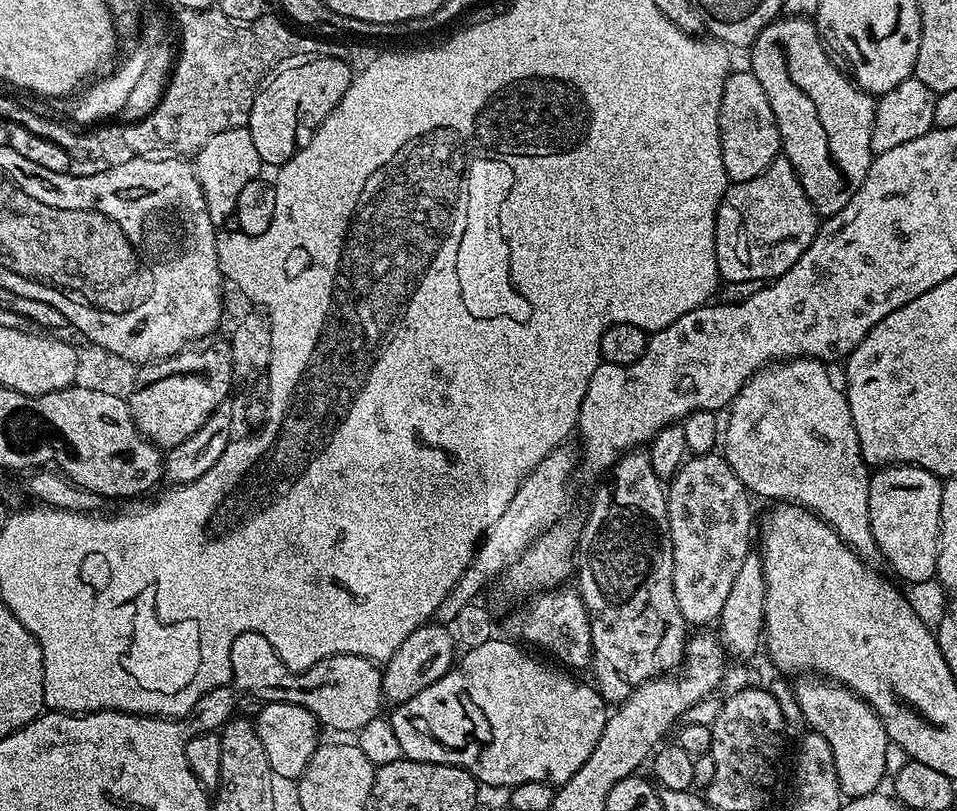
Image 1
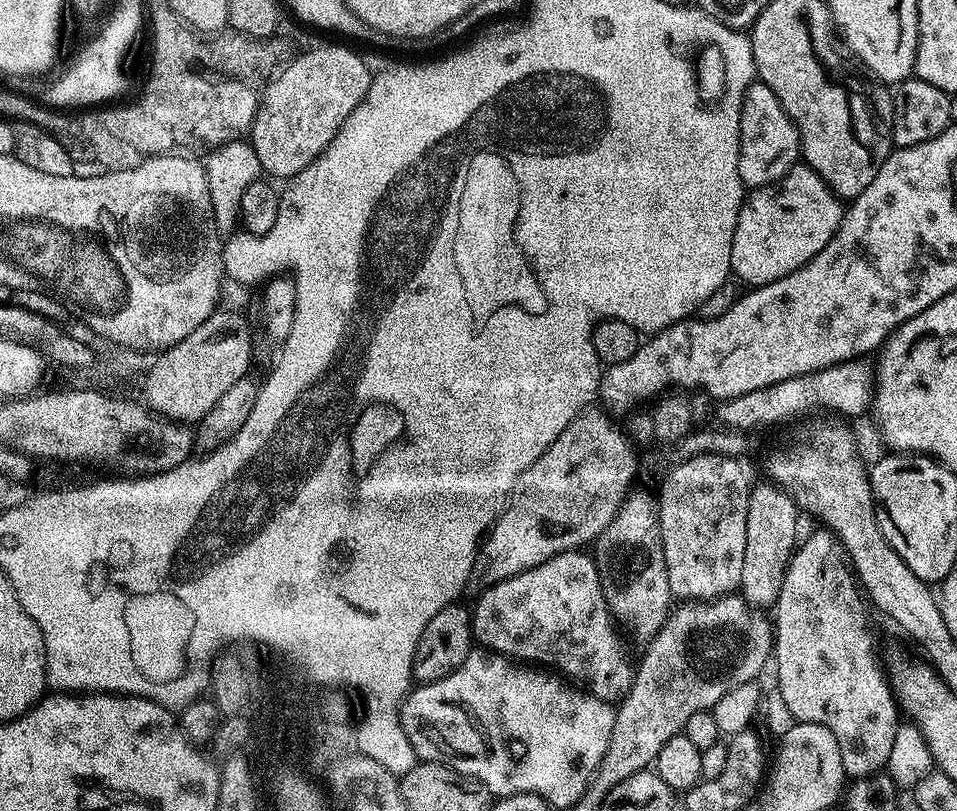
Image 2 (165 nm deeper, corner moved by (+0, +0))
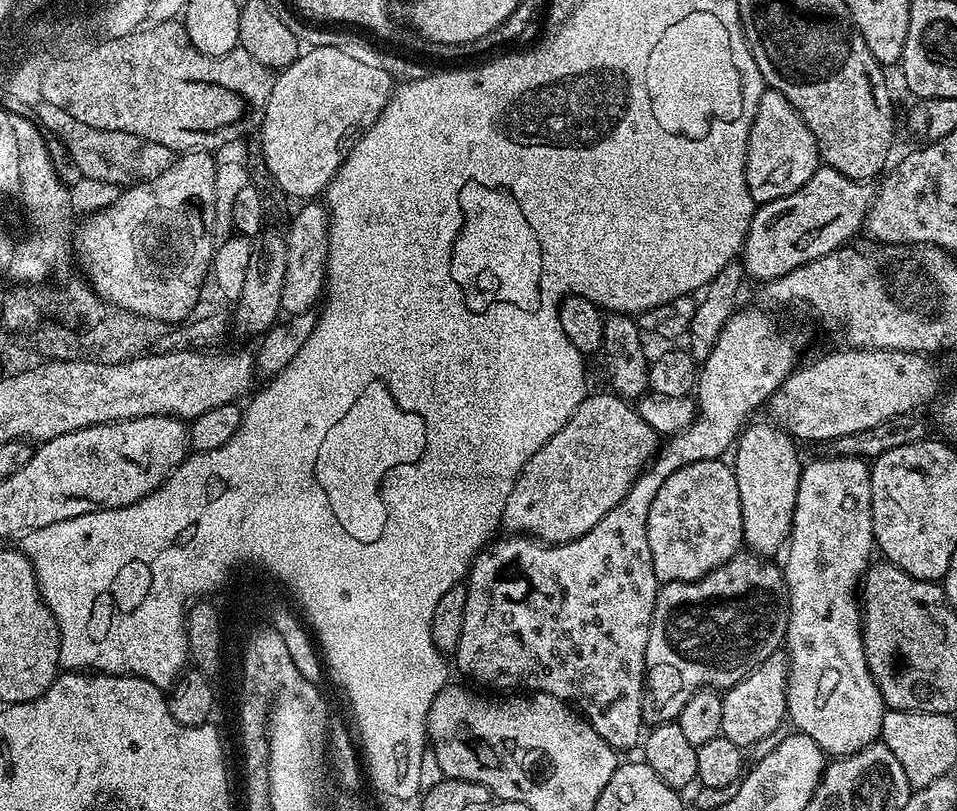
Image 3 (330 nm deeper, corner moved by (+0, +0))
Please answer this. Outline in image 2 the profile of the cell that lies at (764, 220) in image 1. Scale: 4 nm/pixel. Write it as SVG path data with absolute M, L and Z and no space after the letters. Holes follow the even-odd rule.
M807 166L790 169L787 176L776 187L766 187L753 191L744 201L738 214L738 226L734 230L732 243L732 272L748 286L769 284L778 278L786 278L794 270L808 264L825 248L838 230L846 208L839 196L831 192L828 183Z

